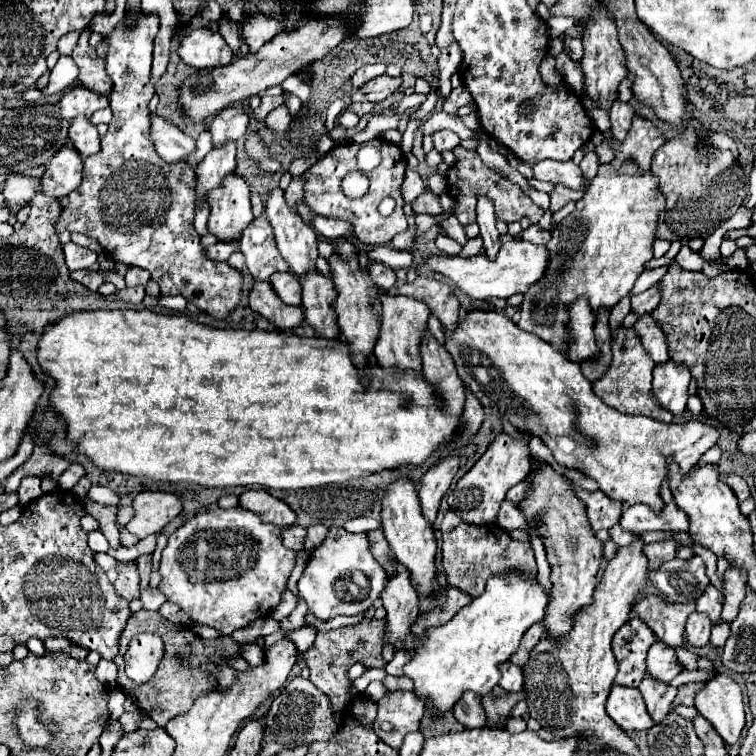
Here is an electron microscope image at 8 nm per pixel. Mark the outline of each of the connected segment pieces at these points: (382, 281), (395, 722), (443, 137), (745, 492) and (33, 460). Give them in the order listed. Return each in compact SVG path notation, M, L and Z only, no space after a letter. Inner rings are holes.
M374 262L368 266L368 272L373 282L378 288L384 288L388 290L394 286L396 282L396 272L386 266L386 264L380 264L380 262Z
M406 690L386 692L378 700L378 716L374 720L374 732L388 746L400 748L404 736L420 728L422 716L424 716L424 702L418 702L414 692L406 692ZM382 722L390 722L394 730L400 730L400 736L392 736L392 732L384 732Z
M440 130L432 138L434 138L434 150L438 150L438 152L452 150L454 146L460 144L460 138L454 132L450 132L450 130Z
M728 474L728 476L724 476L724 482L734 490L734 494L736 494L736 498L740 500L740 502L744 502L746 498L750 498L750 490L748 490L748 484L738 476L738 474Z
M36 446L32 456L12 472L12 476L6 478L6 486L4 490L8 492L16 492L18 486L20 486L20 480L24 476L38 476L38 478L52 478L52 480L58 480L62 476L62 472L70 466L68 460L64 458L58 458L54 454L50 454L44 446Z

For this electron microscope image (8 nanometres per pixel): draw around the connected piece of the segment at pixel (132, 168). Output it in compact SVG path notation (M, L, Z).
M138 16L138 24L134 30L126 30L122 22L108 34L110 50L106 56L106 70L114 82L110 94L110 108L114 118L110 122L108 132L102 136L100 152L88 156L84 160L84 178L82 184L68 194L68 206L62 212L58 222L58 232L82 232L106 250L112 260L122 262L126 266L140 266L152 274L152 280L160 284L162 294L182 294L188 302L196 304L202 312L210 314L216 320L224 320L230 312L240 304L242 298L242 274L230 268L226 262L210 262L204 256L204 248L200 246L200 236L196 234L192 222L196 216L194 204L194 168L190 164L176 164L186 162L196 152L196 142L178 130L174 124L166 122L160 116L152 116L148 102L154 94L154 84L150 80L150 66L152 66L152 44L158 32L158 18L154 16Z

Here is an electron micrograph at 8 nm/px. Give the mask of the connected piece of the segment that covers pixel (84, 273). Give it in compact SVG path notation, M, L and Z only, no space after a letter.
M72 270L70 272L70 278L84 284L86 288L90 290L98 290L104 282L114 282L114 286L118 290L122 290L126 284L124 284L124 276L120 274L114 274L114 272L102 272L102 270Z

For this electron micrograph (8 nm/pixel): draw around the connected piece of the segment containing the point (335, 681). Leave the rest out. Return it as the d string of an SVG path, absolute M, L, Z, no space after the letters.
M364 618L360 624L338 628L338 630L330 630L330 632L318 632L312 648L308 648L302 654L302 658L306 660L306 664L310 668L312 682L318 688L322 688L322 692L330 698L334 710L344 710L344 706L350 700L350 696L348 696L350 680L348 680L346 672L348 672L348 668L352 664L360 662L360 664L364 664L368 668L382 668L386 664L384 658L382 658L384 628L386 628L386 620Z

